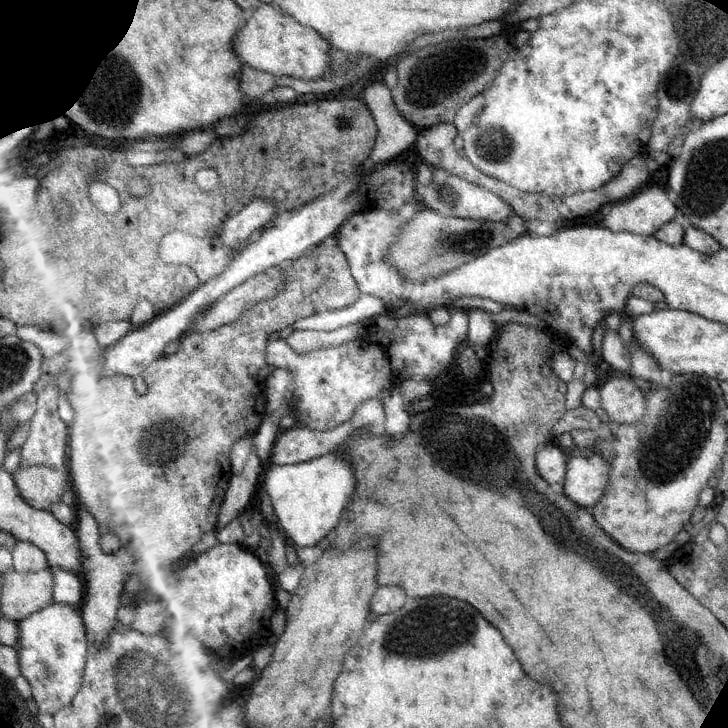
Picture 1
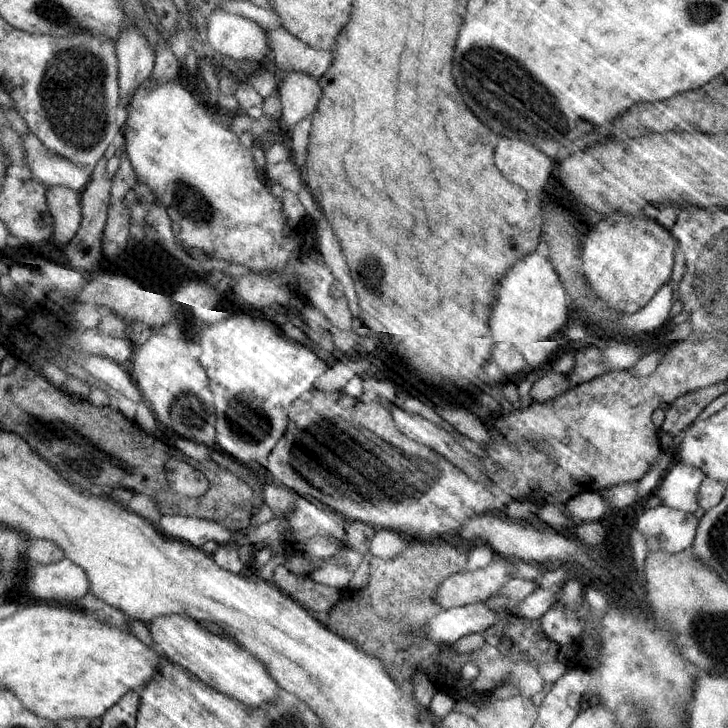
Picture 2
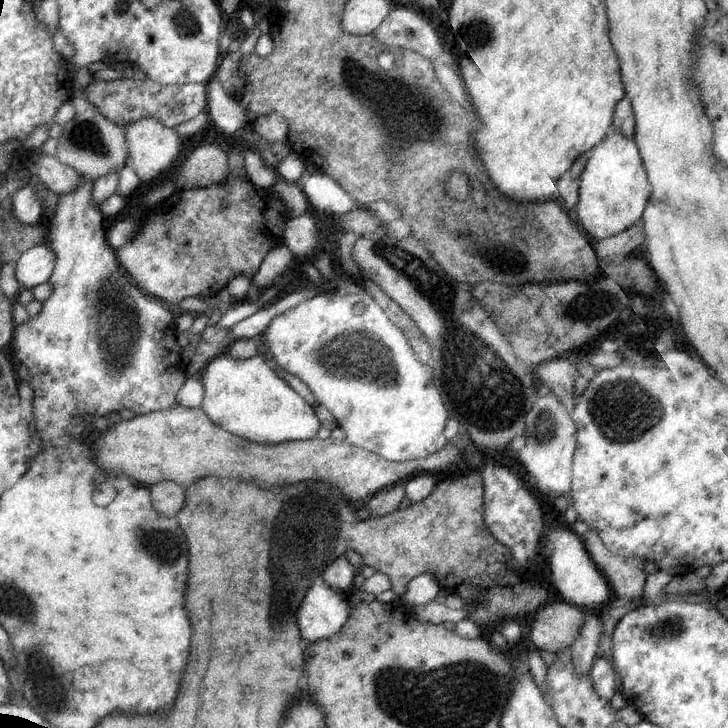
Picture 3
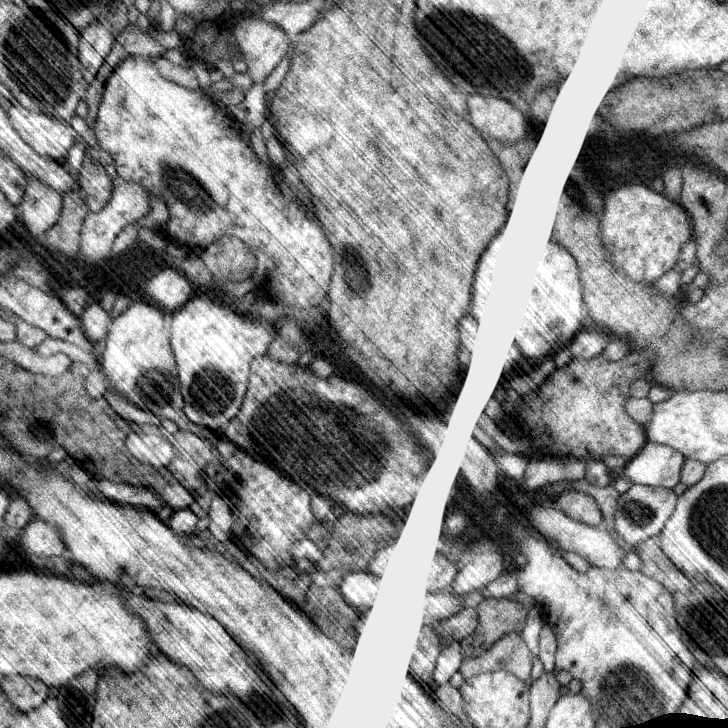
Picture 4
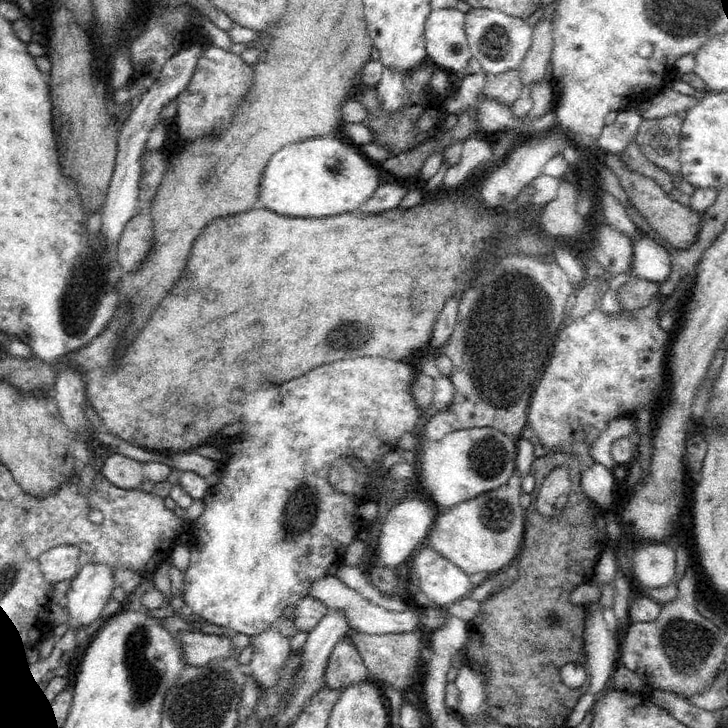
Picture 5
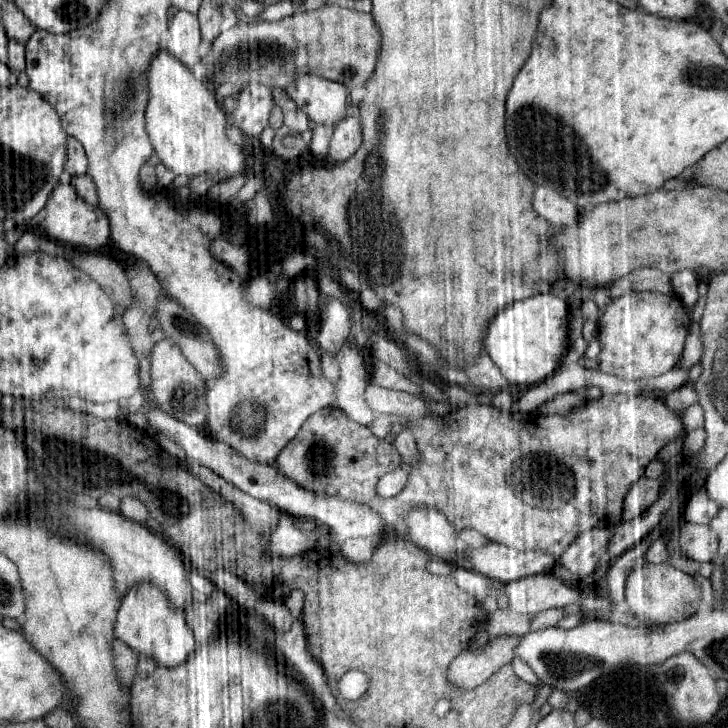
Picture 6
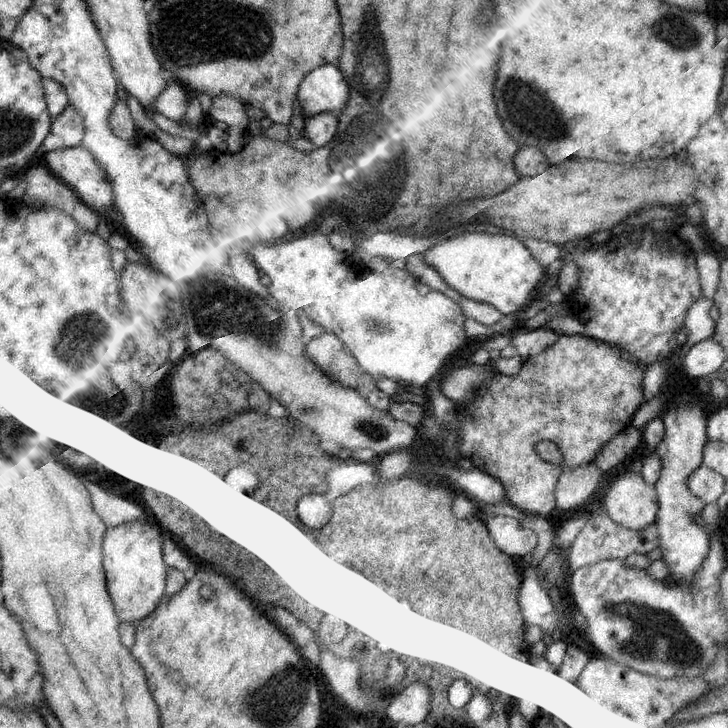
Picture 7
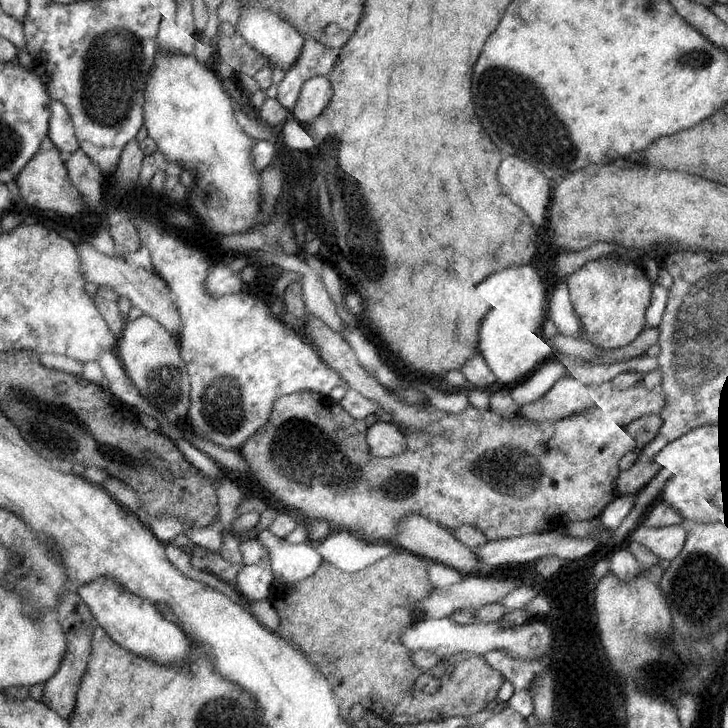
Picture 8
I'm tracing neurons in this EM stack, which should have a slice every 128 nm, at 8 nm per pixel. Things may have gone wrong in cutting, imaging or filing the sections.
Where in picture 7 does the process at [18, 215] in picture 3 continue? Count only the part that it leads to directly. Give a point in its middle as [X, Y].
[726, 426]

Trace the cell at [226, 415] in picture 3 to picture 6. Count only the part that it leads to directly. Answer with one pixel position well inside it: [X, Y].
[528, 342]

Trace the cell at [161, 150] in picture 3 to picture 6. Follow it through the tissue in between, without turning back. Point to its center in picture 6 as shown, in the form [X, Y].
[659, 594]

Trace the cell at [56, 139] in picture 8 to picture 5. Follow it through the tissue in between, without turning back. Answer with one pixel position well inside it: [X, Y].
[271, 648]

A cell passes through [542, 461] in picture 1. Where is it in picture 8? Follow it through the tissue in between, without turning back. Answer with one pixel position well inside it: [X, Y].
[315, 97]

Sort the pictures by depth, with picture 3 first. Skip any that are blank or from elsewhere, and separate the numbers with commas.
3, 7, 1, 6, 8, 2, 4, 5

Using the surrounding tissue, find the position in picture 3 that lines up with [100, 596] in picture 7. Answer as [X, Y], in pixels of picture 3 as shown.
[651, 157]

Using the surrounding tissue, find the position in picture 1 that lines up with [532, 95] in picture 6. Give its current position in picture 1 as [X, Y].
[488, 647]

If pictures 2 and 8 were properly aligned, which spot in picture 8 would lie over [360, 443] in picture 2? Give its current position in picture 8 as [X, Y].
[328, 452]

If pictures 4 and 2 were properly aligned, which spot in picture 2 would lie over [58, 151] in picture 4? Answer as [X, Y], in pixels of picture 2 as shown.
[79, 185]

